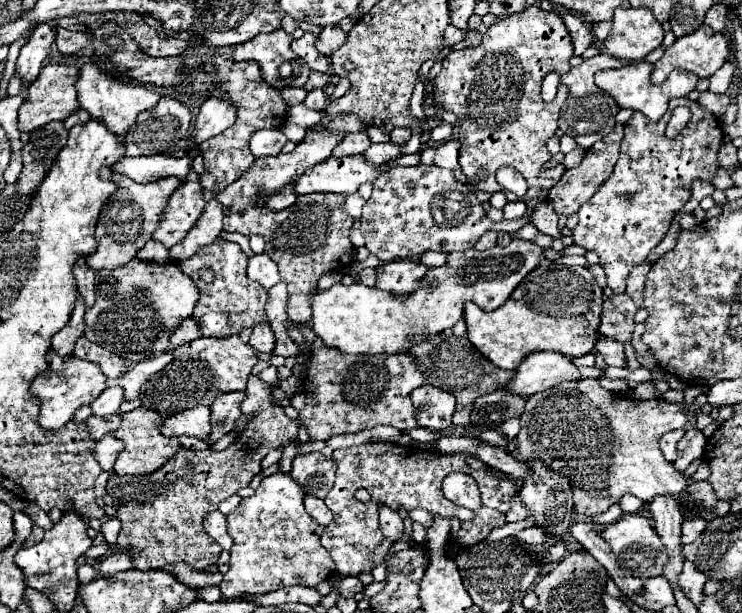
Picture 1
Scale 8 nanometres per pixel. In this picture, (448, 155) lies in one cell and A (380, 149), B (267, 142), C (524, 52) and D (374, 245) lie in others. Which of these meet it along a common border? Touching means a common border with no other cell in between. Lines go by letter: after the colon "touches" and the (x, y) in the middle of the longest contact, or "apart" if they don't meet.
A: apart
B: apart
C: touches (458, 161)
D: touches (450, 172)

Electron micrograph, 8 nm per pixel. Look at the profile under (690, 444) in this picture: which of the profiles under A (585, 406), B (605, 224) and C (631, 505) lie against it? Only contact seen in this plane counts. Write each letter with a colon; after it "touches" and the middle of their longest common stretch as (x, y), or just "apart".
A: touches (676, 469)
B: apart
C: apart

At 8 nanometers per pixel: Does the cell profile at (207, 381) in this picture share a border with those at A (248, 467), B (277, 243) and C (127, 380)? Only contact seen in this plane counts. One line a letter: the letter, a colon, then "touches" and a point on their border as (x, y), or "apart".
A: touches (246, 382)
B: apart
C: touches (154, 373)

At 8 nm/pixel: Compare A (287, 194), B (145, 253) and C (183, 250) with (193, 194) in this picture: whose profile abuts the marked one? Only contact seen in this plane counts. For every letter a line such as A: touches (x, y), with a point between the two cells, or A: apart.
A: apart
B: touches (160, 243)
C: touches (191, 228)

